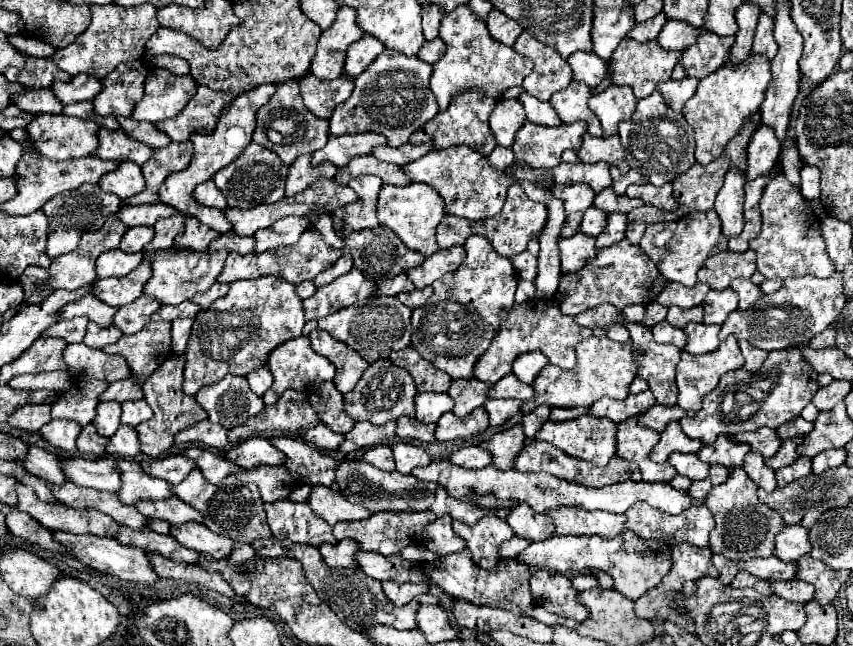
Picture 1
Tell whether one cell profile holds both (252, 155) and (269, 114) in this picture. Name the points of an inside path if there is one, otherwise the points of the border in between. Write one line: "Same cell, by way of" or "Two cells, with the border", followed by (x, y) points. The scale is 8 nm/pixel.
Two cells, with the border (252, 141), (272, 150), (283, 161), (283, 164), (289, 167)

